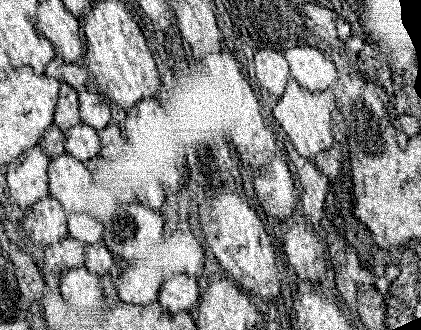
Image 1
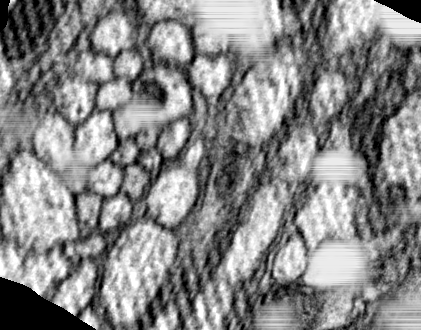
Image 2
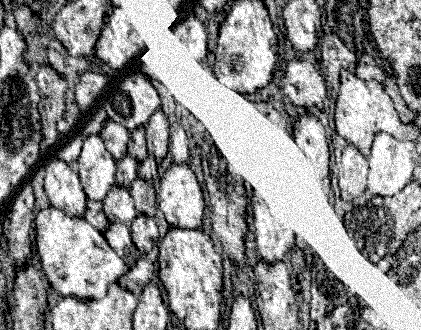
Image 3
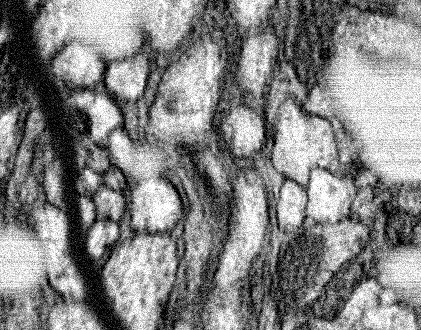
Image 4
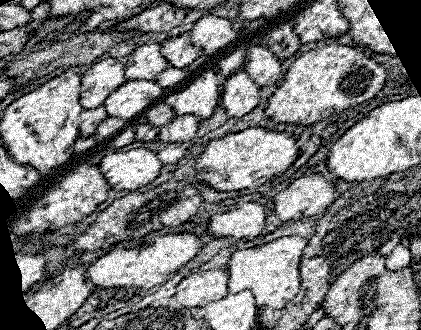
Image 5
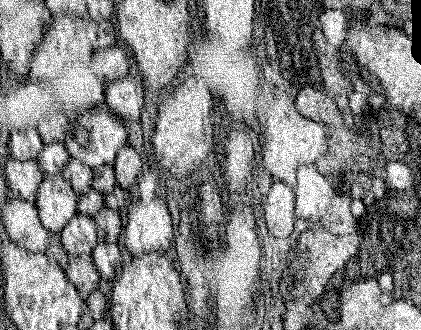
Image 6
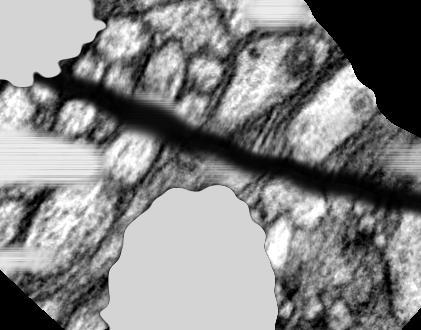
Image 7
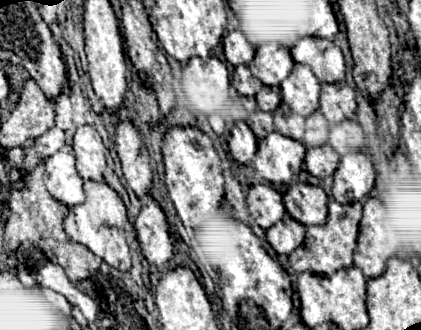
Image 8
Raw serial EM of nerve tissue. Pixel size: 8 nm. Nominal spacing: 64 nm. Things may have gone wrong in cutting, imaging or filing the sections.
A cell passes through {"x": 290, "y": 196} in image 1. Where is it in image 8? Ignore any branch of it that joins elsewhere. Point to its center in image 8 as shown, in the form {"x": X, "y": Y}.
{"x": 138, "y": 174}

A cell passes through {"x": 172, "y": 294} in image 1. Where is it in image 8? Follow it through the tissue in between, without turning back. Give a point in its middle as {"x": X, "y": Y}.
{"x": 285, "y": 236}

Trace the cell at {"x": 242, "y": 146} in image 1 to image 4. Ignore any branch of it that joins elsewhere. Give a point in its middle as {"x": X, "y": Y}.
{"x": 246, "y": 240}

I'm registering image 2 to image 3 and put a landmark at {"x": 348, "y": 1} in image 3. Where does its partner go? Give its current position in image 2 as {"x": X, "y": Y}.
{"x": 375, "y": 102}

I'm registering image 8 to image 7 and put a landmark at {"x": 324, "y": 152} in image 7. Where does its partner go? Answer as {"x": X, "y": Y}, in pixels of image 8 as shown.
{"x": 165, "y": 309}

